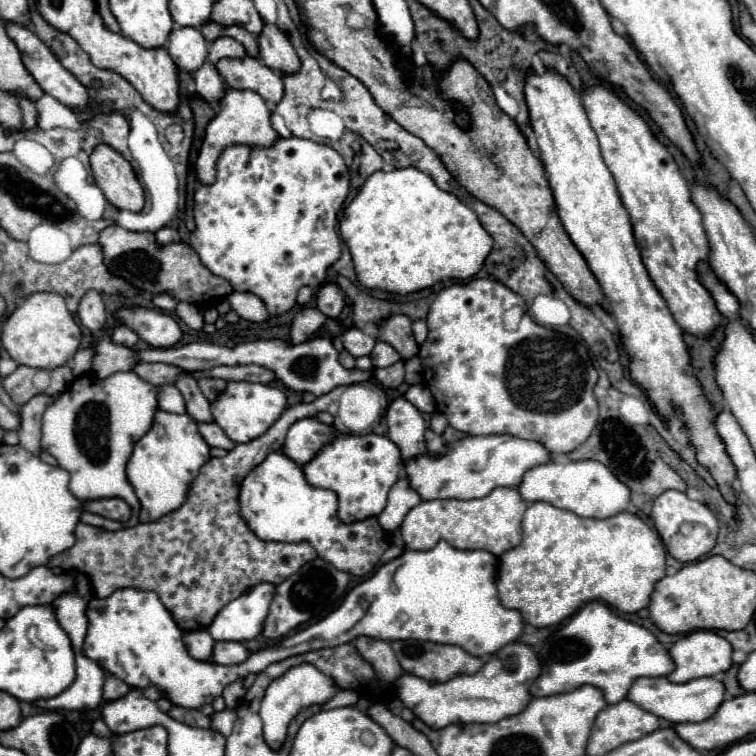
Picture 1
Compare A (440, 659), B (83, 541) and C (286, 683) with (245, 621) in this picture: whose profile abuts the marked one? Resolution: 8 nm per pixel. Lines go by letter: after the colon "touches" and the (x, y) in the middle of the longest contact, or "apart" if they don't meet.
A: apart
B: touches (239, 596)
C: apart

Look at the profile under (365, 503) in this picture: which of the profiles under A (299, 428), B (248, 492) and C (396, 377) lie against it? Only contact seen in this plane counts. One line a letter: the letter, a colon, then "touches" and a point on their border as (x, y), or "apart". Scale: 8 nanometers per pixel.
A: touches (321, 450)
B: touches (337, 499)
C: apart

